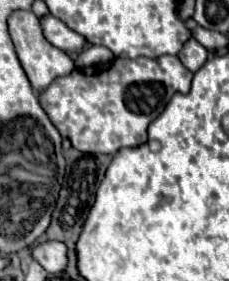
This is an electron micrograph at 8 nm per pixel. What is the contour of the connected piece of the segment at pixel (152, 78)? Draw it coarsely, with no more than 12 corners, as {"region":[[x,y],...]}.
{"region":[[173,55],[75,69],[39,95],[83,153],[115,155],[193,73]]}

